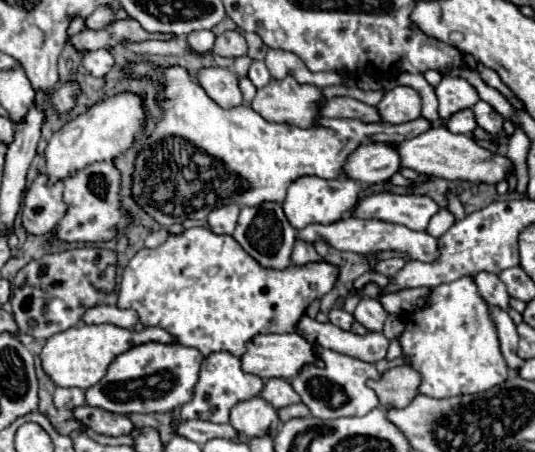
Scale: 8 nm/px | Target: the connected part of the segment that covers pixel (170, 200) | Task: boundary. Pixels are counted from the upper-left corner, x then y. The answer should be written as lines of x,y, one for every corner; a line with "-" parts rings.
134,64
130,66
134,76
152,76
154,80
164,84
164,118
146,140
146,146
136,158
134,182
132,182
132,196
134,200
162,226
182,224
188,218
204,220
212,210
238,204
238,206
258,206
262,202
276,202
282,204
286,198
286,190
292,182
302,176
318,176
318,178
332,178
342,180
344,164
348,156
362,144
378,144
378,142
404,142
410,140
430,128
430,122
438,120
438,100
430,84
424,80
422,74
400,74
394,82
410,82
414,90
422,96
422,118
412,120
410,124
390,126
390,124
376,124
376,122
362,122
362,120
336,120
336,118
322,118
316,120
312,128
300,128
294,124
276,124
266,122
260,114
256,114
250,106
242,104
236,108
220,108
206,92
200,88
196,80
188,76
188,72
180,66
172,68
152,68
150,64

